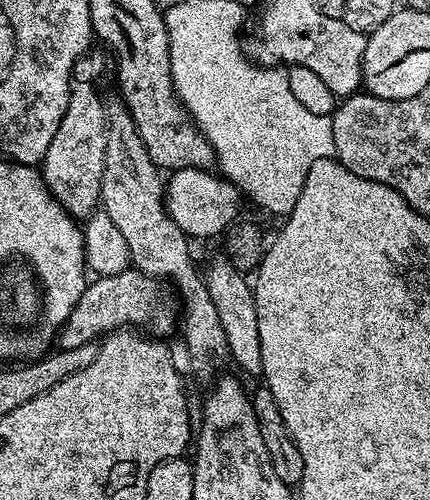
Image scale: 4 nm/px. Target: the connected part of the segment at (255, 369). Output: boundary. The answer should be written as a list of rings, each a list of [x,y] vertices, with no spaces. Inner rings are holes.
[[[227,258],[219,259],[209,262],[208,272],[203,273],[203,278],[214,302],[214,310],[218,310],[218,322],[222,322],[226,334],[227,353],[236,359],[242,371],[259,377],[262,373],[262,342],[258,339],[258,310],[253,285],[244,281],[247,280],[245,273],[239,272]]]

